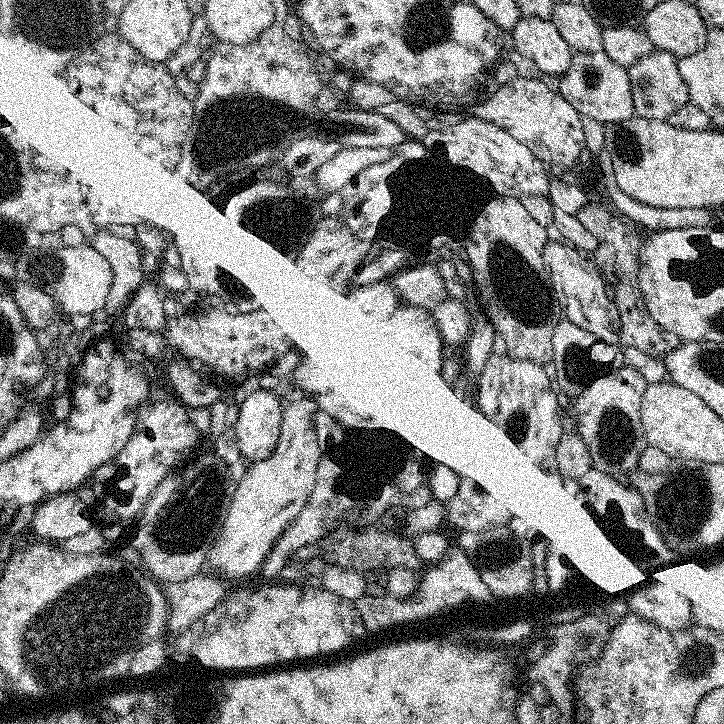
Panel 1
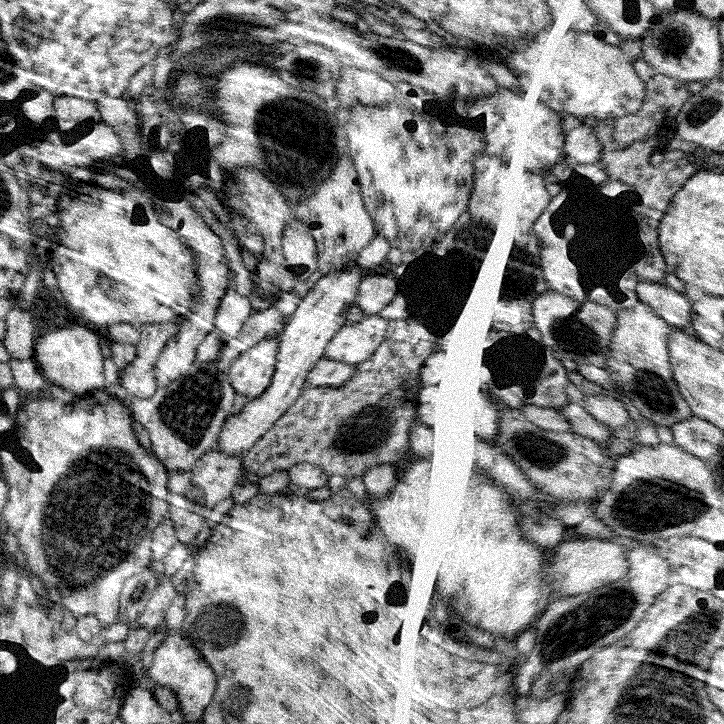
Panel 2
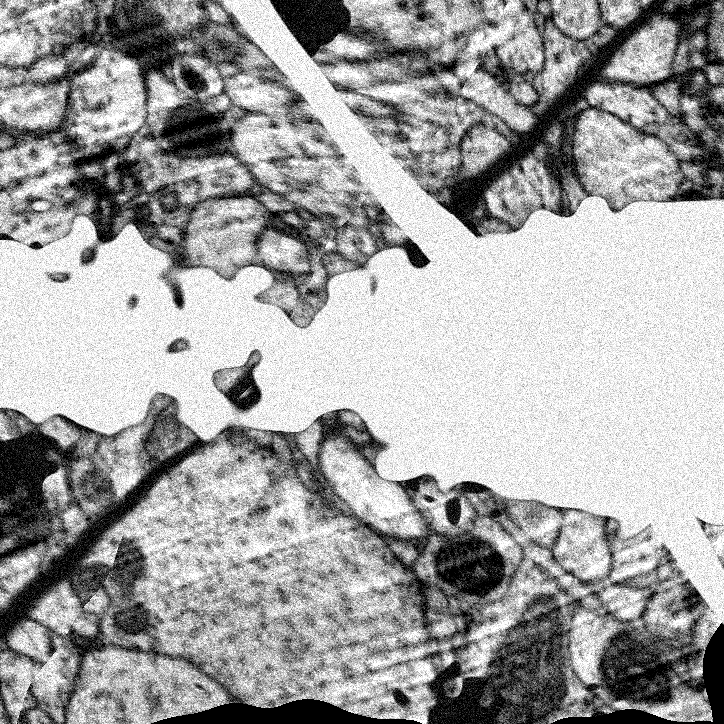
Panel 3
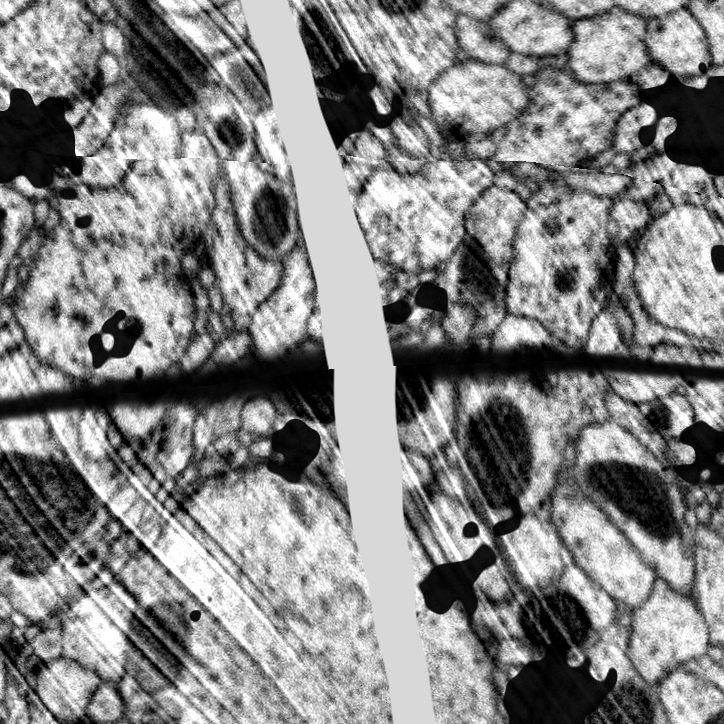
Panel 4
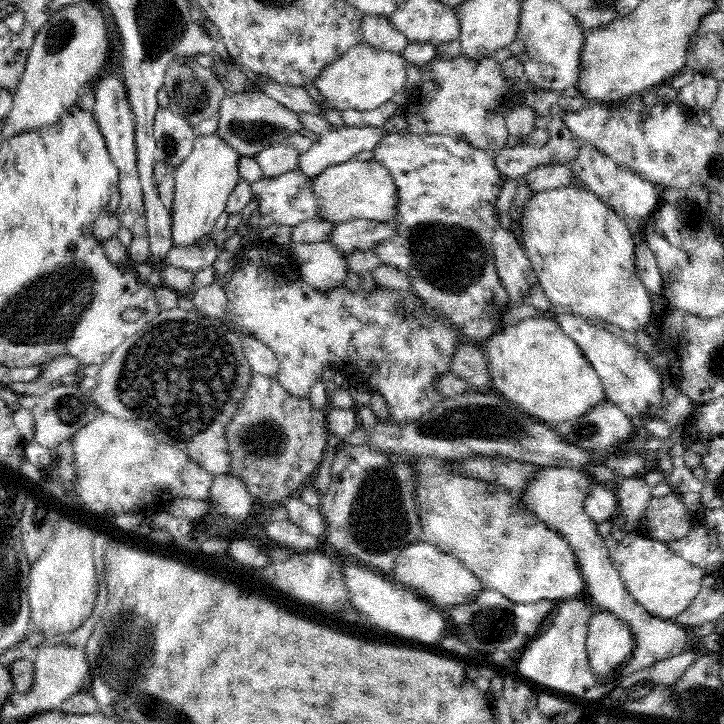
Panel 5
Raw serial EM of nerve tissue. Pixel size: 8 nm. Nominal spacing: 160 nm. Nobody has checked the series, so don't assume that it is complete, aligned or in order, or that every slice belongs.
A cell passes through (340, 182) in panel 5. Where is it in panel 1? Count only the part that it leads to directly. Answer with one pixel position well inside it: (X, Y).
(510, 268)

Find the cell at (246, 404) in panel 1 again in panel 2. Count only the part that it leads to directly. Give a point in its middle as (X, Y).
(252, 370)

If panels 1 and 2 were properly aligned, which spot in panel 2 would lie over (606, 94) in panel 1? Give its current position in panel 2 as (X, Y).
(692, 54)

